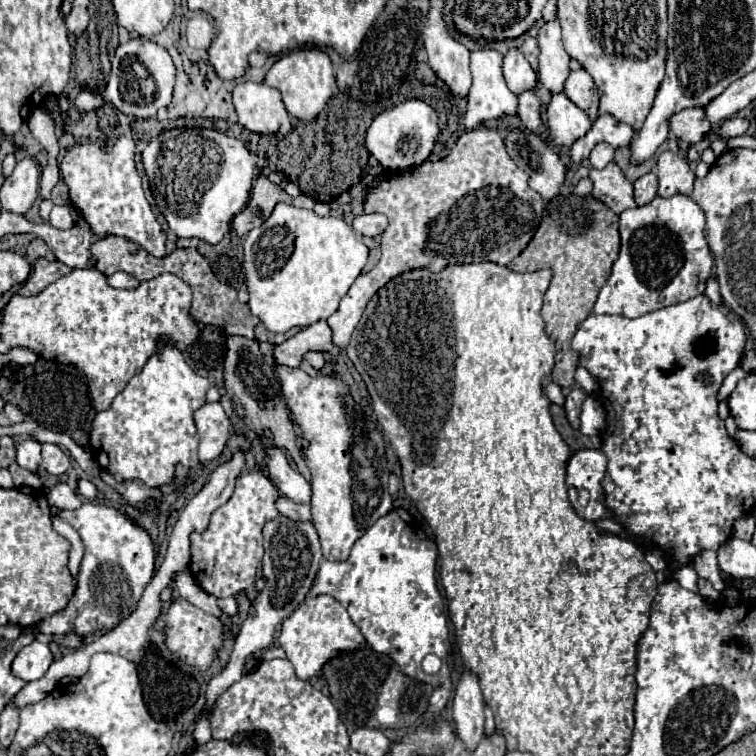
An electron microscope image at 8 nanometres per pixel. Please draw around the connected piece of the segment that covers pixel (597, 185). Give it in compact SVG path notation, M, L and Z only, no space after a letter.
M608 163L604 169L590 169L590 181L594 185L592 195L610 205L614 213L622 213L624 209L636 207L632 195L632 183L622 175L616 163Z

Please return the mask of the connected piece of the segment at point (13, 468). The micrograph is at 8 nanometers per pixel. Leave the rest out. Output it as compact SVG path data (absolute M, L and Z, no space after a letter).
M12 463L12 465L8 467L8 471L12 473L16 487L20 487L20 485L26 485L26 487L32 487L32 489L42 489L42 487L44 487L40 481L36 481L36 475L32 475L30 471L22 469L18 463Z

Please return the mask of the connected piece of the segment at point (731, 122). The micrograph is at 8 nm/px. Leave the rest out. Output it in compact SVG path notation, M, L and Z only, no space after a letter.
M732 117L732 119L726 119L724 123L720 123L718 127L714 127L704 137L710 137L710 135L718 135L718 137L738 137L738 135L744 135L748 131L748 127L750 127L750 119L746 119L746 117Z

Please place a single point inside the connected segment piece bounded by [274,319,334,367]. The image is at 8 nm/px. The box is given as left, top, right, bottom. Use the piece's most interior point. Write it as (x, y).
(317, 337)

